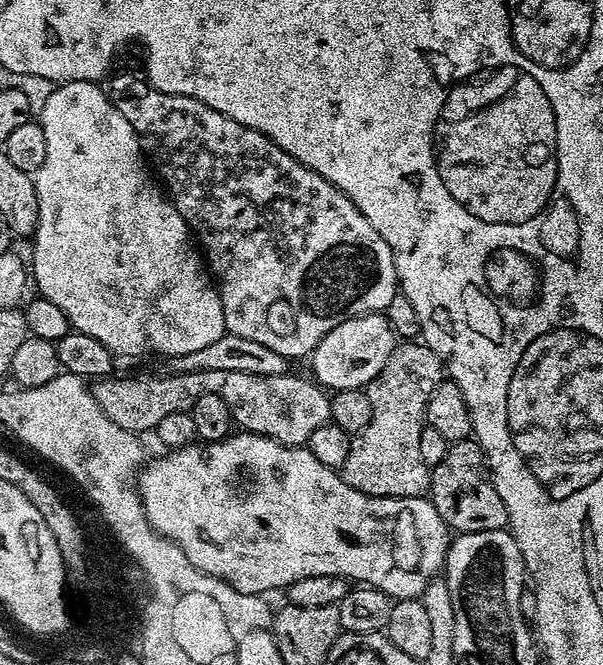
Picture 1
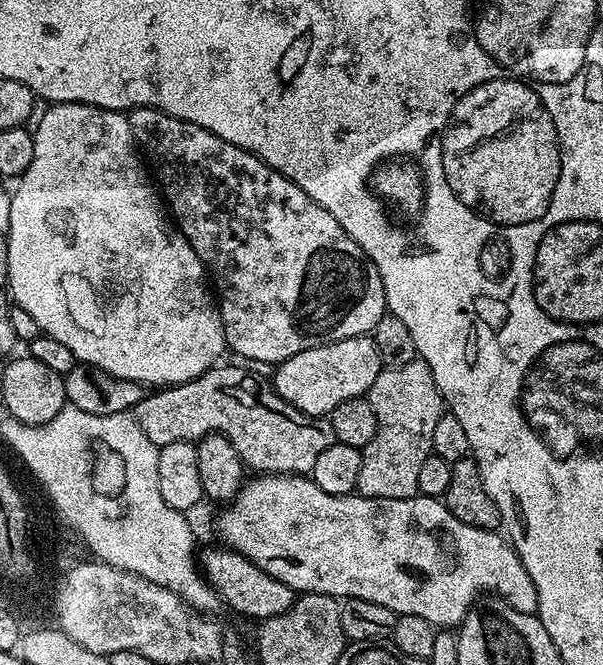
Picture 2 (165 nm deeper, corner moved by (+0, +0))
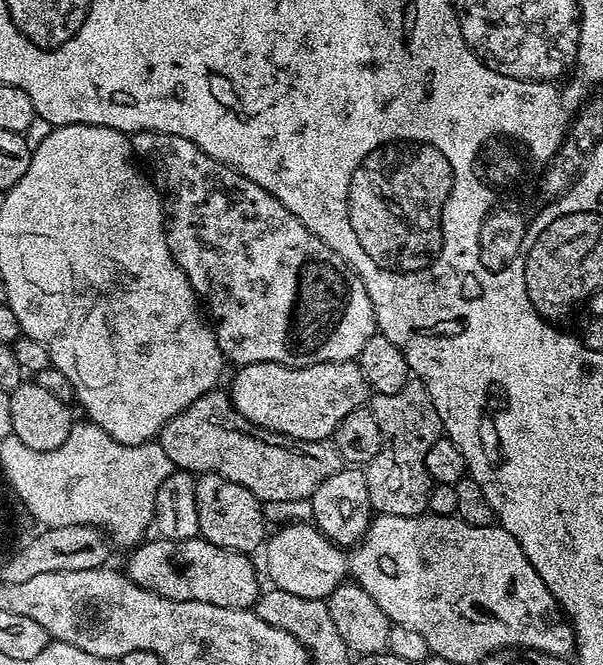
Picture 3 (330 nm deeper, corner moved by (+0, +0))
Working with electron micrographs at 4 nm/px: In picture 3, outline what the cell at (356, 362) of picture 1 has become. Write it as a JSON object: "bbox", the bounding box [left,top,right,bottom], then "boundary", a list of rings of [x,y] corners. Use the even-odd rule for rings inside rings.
{"bbox":[230,360,370,440],"boundary":[[[350,360],[307,364],[305,368],[258,362],[237,367],[235,371],[230,395],[238,414],[295,440],[329,439],[338,422],[342,422],[350,410],[361,407],[370,396],[359,363]]]}

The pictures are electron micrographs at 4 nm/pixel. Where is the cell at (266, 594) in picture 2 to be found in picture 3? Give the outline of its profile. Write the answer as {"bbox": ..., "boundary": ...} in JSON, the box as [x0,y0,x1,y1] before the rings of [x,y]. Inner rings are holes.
{"bbox":[126,536,262,609],"boundary":[[[200,536],[185,540],[155,539],[145,539],[131,549],[126,574],[136,584],[171,600],[197,600],[210,602],[210,606],[255,609],[262,583],[249,553],[224,549]]]}

